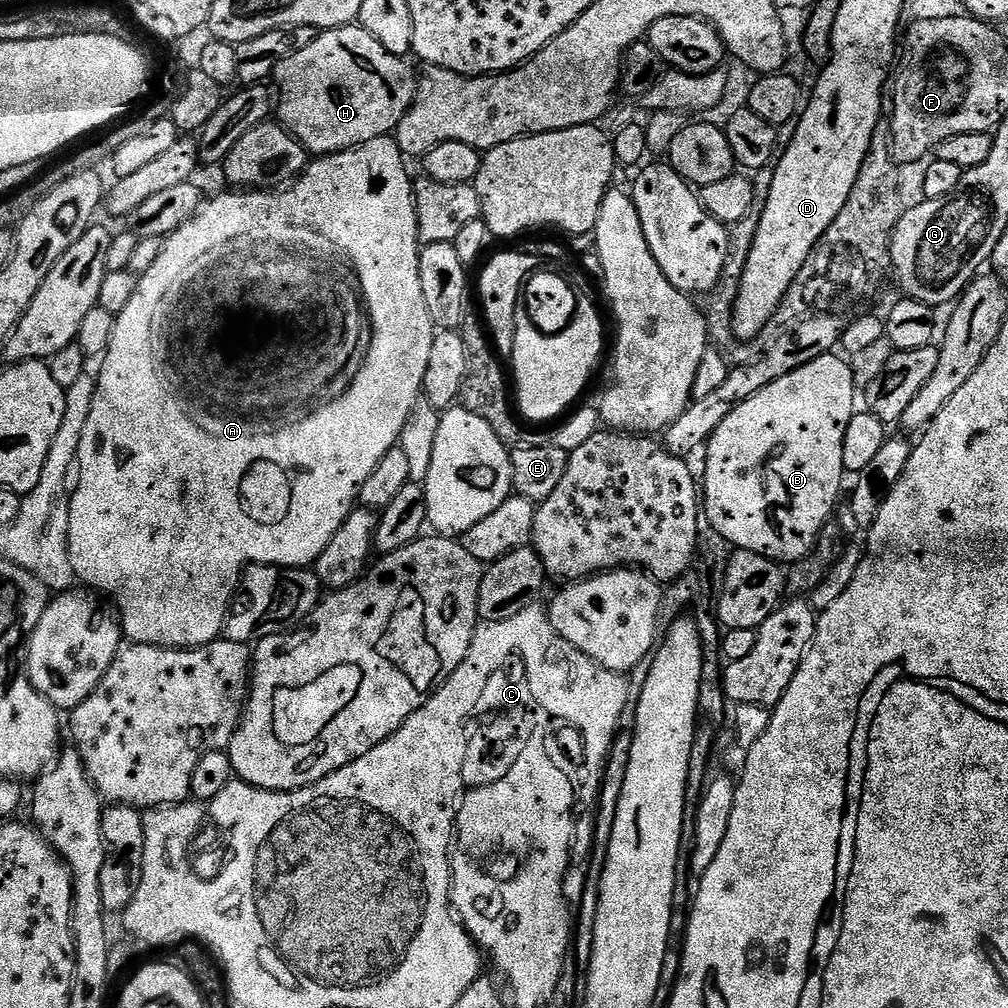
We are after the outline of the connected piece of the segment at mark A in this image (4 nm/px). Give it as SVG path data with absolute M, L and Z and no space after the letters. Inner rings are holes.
M391 135L379 136L356 148L324 154L313 159L300 173L295 183L283 190L228 190L232 192L224 192L221 196L214 197L213 200L212 197L205 199L196 211L196 215L191 216L178 231L163 241L154 266L150 266L150 270L143 272L137 279L134 298L130 298L126 310L122 310L115 316L114 334L110 334L110 346L99 361L101 364L100 372L98 371L96 376L94 402L90 406L90 414L86 418L86 430L82 430L82 442L78 446L76 455L80 477L77 480L75 477L68 502L68 553L70 554L70 566L74 570L77 581L105 597L107 597L106 595L112 596L113 602L120 607L118 620L122 625L123 635L131 643L149 644L159 648L201 648L221 639L232 601L238 592L238 581L241 579L245 567L249 564L266 564L277 568L308 568L315 565L322 550L326 550L326 546L330 546L330 538L334 538L334 534L338 534L342 522L346 522L346 518L353 508L357 507L362 486L366 482L366 478L370 478L370 474L374 474L374 466L378 466L378 462L382 462L382 458L389 450L397 447L402 434L402 426L406 426L406 418L410 418L414 406L421 399L424 391L426 366L430 364L430 346L434 346L434 338L438 331L430 318L430 310L426 310L426 298L422 296L422 278L418 274L418 258L422 241L416 213L416 193L413 177L408 177L408 168L404 163L406 163L406 157L400 151L395 139ZM332 344L341 344L348 356L354 355L355 352L364 356L364 364L358 365L357 368L346 369L341 374L340 380L334 381L333 384Z

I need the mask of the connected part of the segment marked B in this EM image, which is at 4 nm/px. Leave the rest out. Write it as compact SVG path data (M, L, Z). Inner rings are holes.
M829 354L814 358L803 364L798 370L770 382L770 386L758 390L758 394L746 398L746 402L732 408L730 414L726 414L726 422L722 422L722 426L718 426L718 430L714 430L714 434L708 439L706 451L703 453L705 456L704 480L702 476L702 512L703 515L710 518L710 526L720 535L725 545L733 544L731 546L733 549L762 554L777 562L785 562L784 560L795 562L803 559L816 548L818 539L825 531L824 526L828 519L830 521L833 519L838 503L841 501L839 499L840 483L846 479L842 462L842 438L846 438L846 426L850 426L850 418L858 411L858 404L856 404L858 389L852 373L852 365L845 357L843 360L842 357L836 355Z

